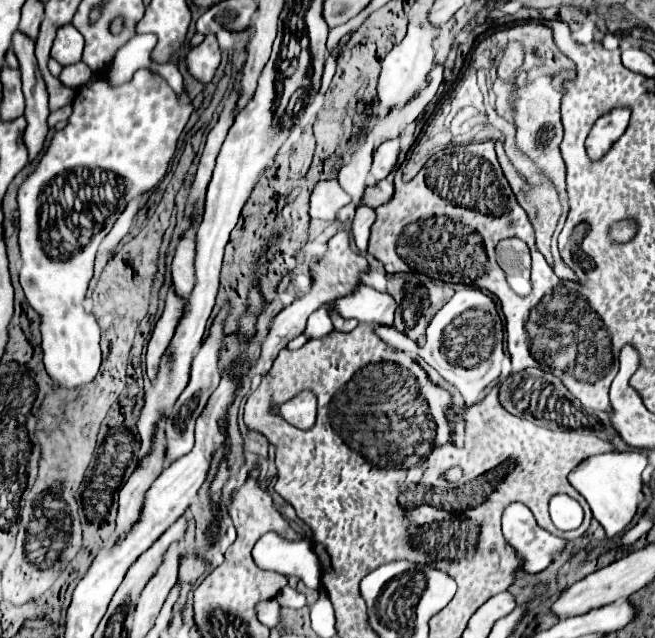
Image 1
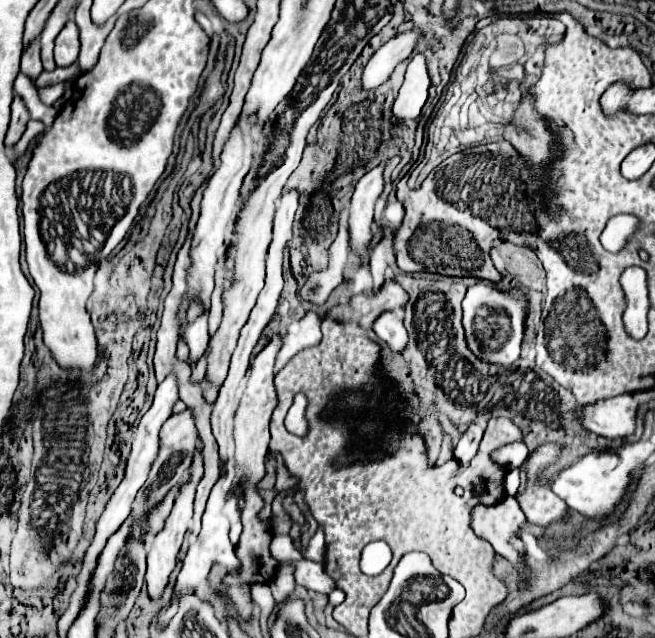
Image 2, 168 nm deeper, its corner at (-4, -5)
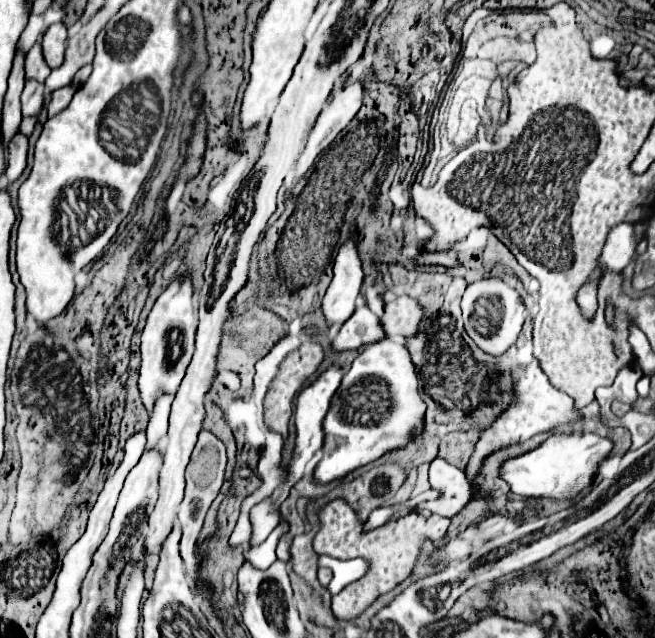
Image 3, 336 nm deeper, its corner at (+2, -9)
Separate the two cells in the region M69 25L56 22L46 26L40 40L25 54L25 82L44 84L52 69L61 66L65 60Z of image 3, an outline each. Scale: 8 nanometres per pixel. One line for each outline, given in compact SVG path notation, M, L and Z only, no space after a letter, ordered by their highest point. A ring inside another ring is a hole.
M56 22L46 26L44 33L40 36L42 55L50 69L56 69L65 60L68 28L67 23Z
M37 40L35 45L25 54L25 82L36 81L36 83L44 84L50 71L52 69L47 66L42 55L40 40Z

